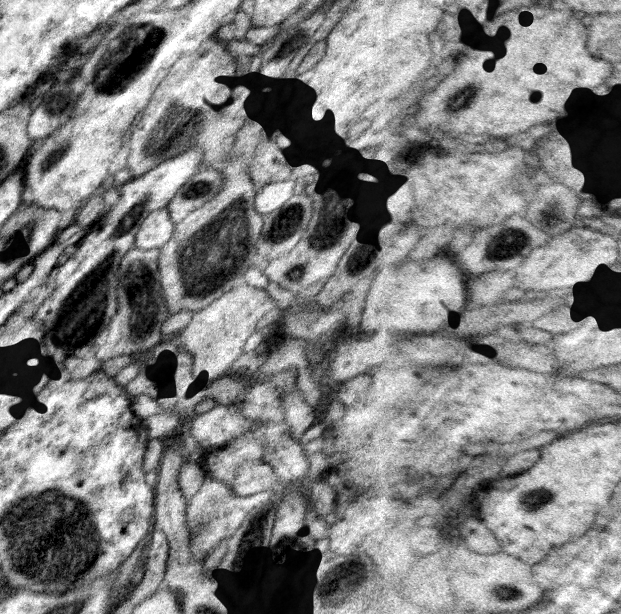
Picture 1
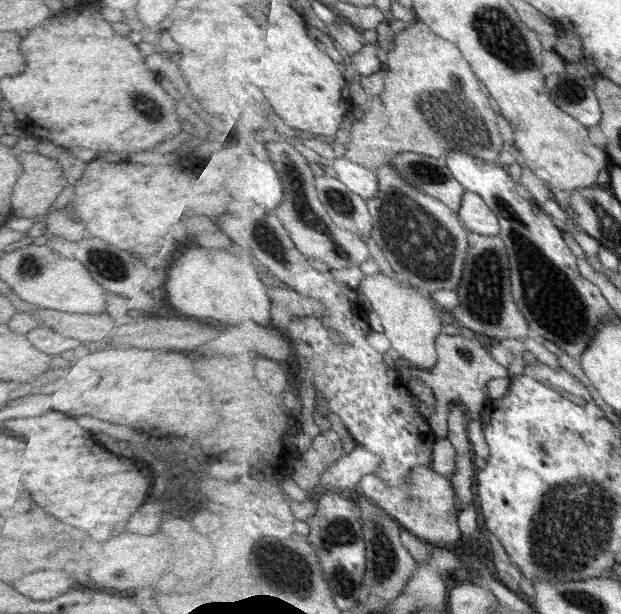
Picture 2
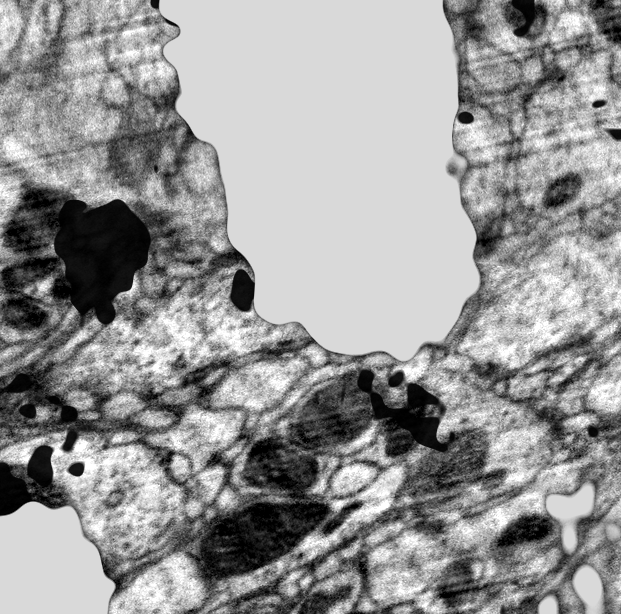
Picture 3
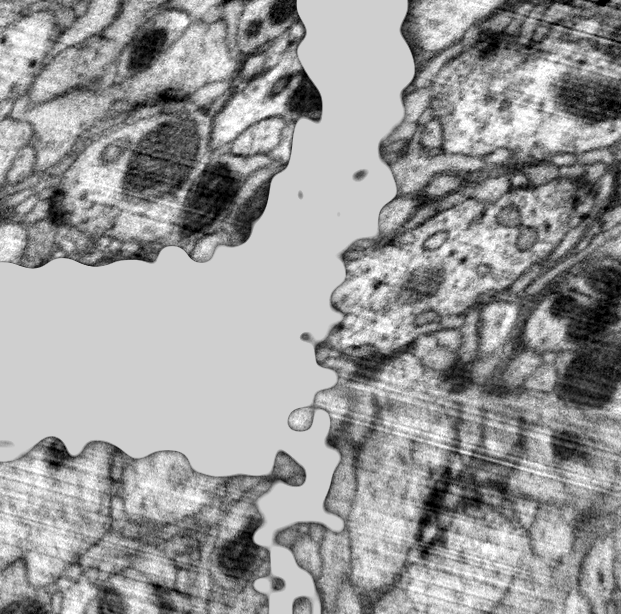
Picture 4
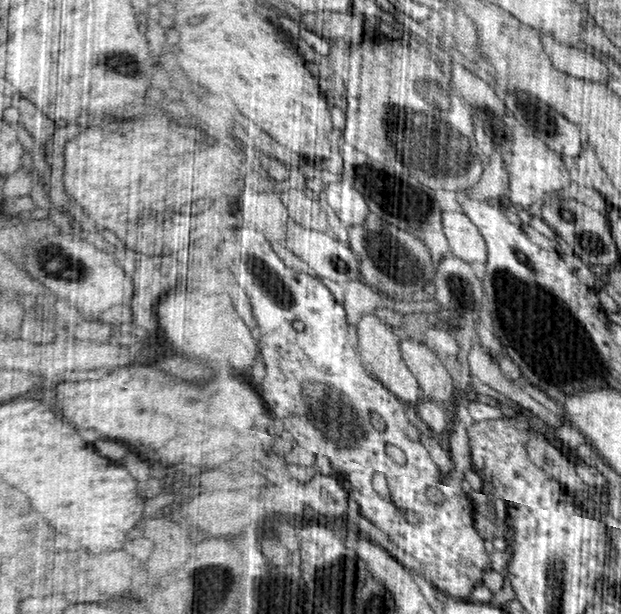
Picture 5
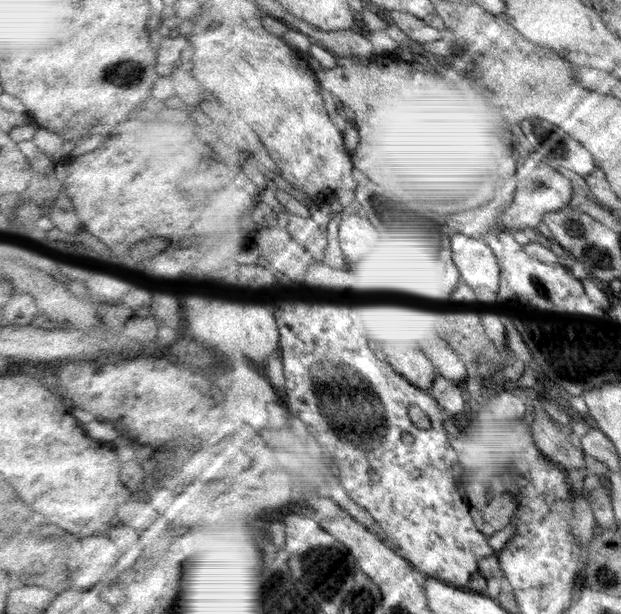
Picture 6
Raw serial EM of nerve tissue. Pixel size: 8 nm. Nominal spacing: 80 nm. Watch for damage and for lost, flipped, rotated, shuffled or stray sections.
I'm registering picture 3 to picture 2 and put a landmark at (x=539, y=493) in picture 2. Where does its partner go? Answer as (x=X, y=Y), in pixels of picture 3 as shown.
(x=70, y=486)

